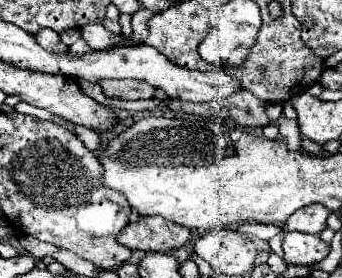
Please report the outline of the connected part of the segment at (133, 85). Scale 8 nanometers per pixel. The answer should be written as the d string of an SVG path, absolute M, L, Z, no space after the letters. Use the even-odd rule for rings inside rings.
M108 80L100 82L104 88L104 94L110 98L122 98L122 100L140 100L140 98L152 98L154 90L148 82L140 80Z

